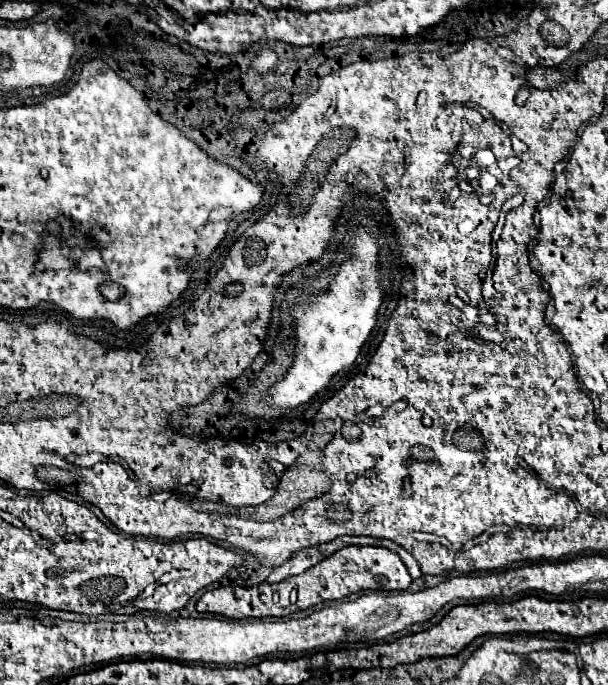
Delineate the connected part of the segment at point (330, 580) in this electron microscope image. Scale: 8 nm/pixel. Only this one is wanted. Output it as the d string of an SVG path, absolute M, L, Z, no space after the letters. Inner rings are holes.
M345 546L333 556L321 560L313 568L305 570L299 576L289 576L279 584L257 584L257 586L221 586L215 590L209 590L201 596L197 602L197 612L211 612L221 614L225 618L283 618L297 610L307 610L315 604L321 604L325 600L341 600L349 594L361 592L361 590L407 590L411 584L411 576L407 574L405 564L401 558L387 550L377 546Z

